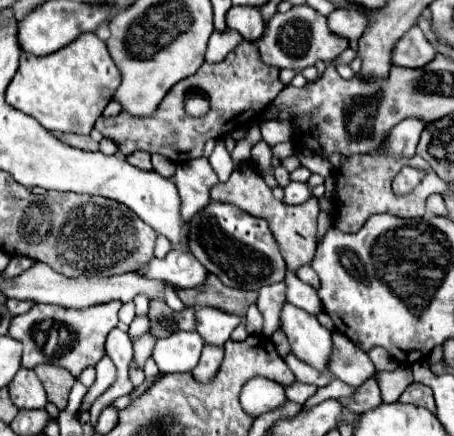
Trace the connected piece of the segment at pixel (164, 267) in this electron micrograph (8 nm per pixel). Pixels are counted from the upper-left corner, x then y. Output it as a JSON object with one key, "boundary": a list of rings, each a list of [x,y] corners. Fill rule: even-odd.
{"boundary":[[[171,250],[163,260],[153,258],[135,272],[153,280],[169,282],[175,288],[195,288],[207,278],[205,266],[187,250]]]}

